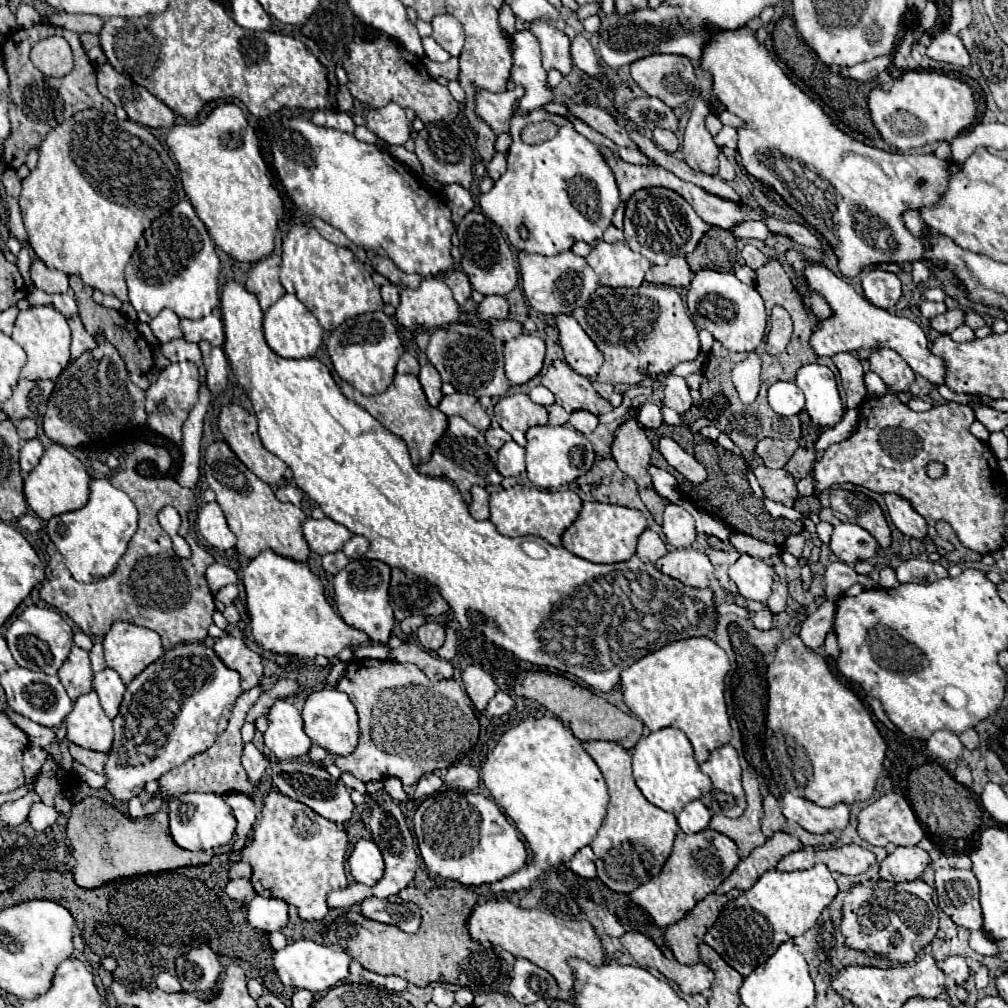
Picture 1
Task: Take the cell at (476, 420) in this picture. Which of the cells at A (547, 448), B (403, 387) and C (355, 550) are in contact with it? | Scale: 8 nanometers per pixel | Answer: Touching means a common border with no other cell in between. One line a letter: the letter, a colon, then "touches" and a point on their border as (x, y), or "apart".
A: apart
B: touches (441, 411)
C: apart

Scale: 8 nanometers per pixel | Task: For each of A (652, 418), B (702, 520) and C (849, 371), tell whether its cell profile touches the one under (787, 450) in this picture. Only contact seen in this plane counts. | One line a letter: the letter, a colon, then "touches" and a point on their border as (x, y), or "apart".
A: apart
B: apart
C: apart

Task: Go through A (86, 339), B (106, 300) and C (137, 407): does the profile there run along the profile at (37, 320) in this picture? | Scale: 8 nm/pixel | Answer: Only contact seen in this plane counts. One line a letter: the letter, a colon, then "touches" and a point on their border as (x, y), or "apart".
A: touches (70, 337)
B: apart
C: touches (62, 369)

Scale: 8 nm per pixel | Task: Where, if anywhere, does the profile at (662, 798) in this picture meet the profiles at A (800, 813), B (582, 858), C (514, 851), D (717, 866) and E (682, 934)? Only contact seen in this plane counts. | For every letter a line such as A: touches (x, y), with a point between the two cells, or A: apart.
A: apart
B: apart
C: apart
D: apart
E: apart

